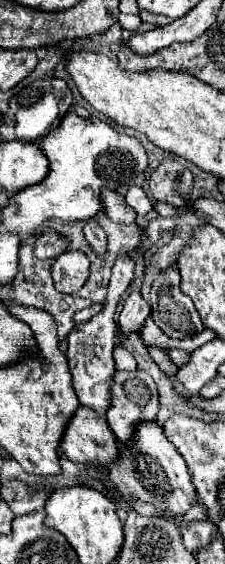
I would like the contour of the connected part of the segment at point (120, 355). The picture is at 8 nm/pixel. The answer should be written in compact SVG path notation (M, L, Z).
M121 344L115 346L113 358L115 358L115 368L117 368L117 370L133 370L133 368L137 368L135 358L133 358Z

